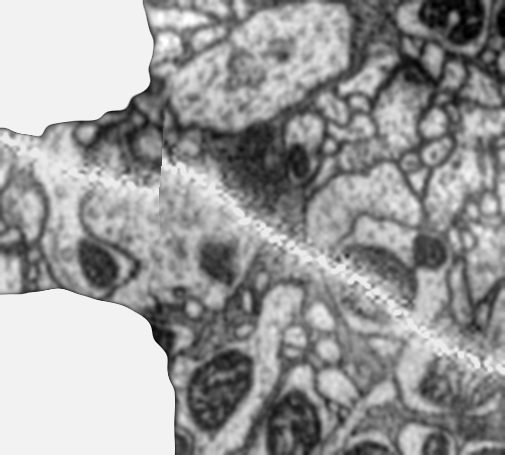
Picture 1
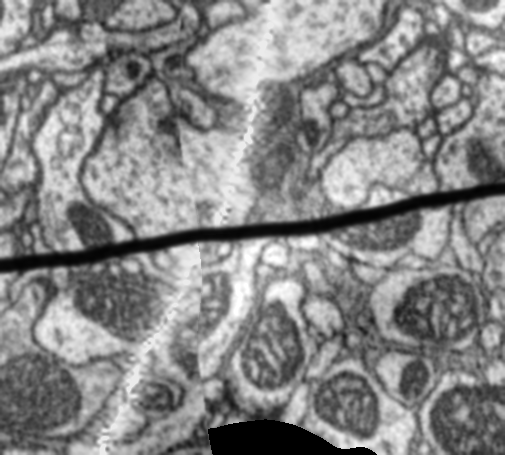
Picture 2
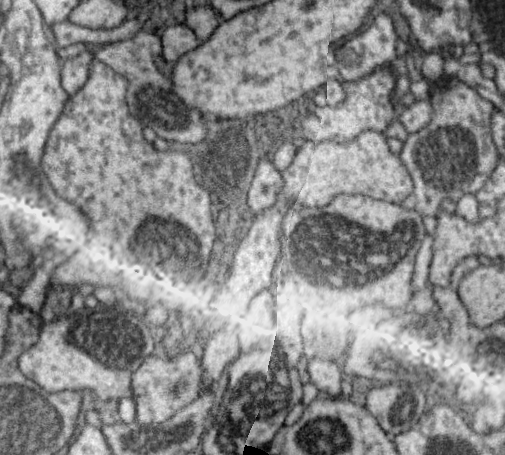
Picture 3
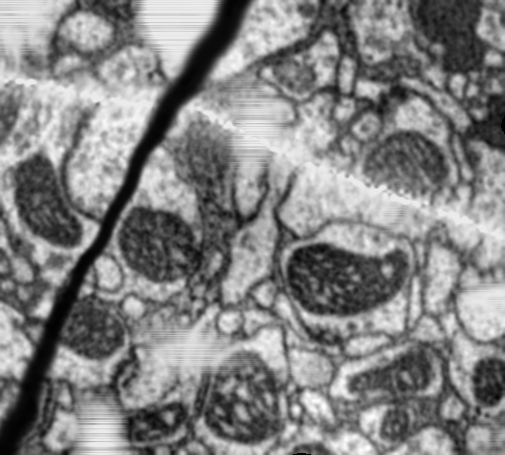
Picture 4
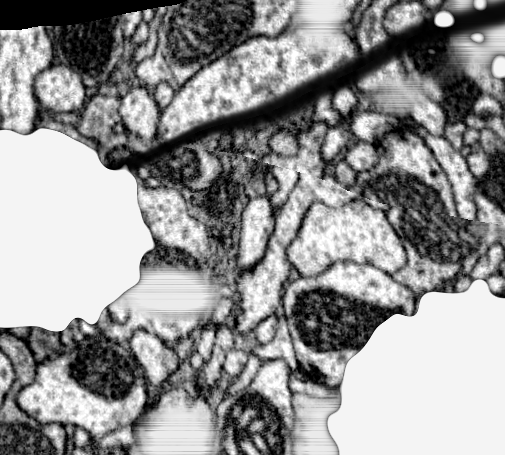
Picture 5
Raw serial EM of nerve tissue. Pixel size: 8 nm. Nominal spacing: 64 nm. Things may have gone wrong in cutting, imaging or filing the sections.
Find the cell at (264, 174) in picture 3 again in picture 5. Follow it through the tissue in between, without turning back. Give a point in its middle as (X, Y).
(257, 220)

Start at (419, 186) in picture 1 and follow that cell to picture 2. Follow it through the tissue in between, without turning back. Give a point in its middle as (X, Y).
(431, 146)

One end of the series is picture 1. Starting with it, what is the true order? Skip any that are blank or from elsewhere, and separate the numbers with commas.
1, 2, 3, 4, 5

